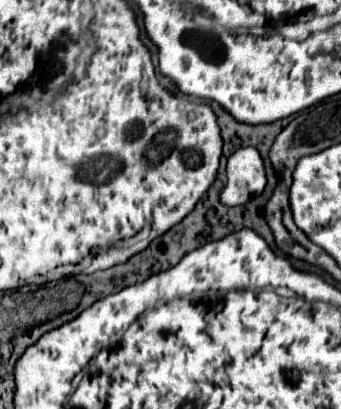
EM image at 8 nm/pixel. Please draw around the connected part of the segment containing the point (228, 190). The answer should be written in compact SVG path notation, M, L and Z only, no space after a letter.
M254 147L238 149L228 157L226 183L220 191L220 203L238 207L258 197L266 187L266 173L260 153Z

